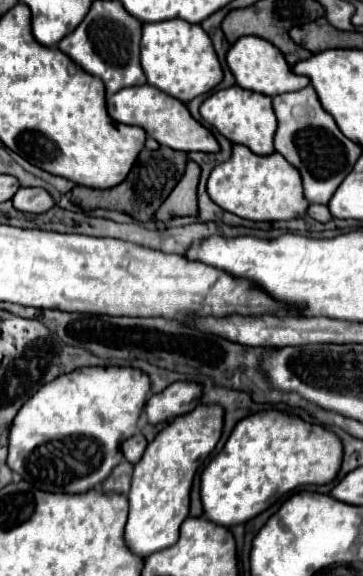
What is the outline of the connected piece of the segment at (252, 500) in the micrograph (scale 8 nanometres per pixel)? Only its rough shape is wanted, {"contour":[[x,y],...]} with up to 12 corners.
{"contour":[[279,410],[233,428],[201,474],[205,516],[247,522],[329,484],[339,436]]}

